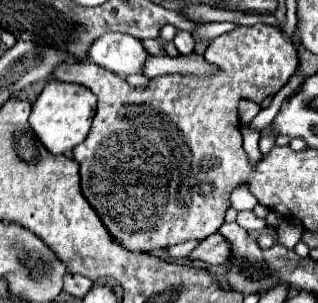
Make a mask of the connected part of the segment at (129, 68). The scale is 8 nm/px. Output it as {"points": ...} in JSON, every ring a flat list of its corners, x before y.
{"points":[[124,33,102,35,90,47,90,59,120,77,142,73,148,57,142,41]]}

